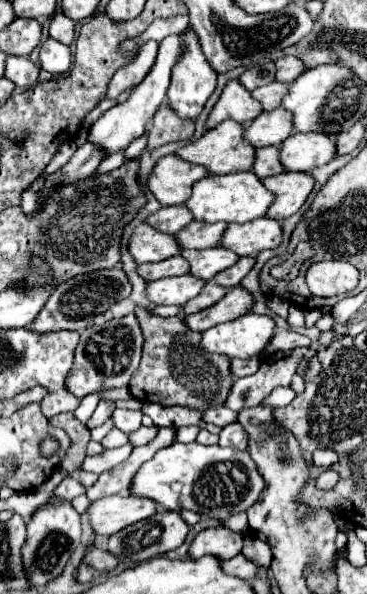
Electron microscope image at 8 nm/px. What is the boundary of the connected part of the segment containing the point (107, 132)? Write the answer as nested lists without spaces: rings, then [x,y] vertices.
[[[171,35],[165,37],[159,45],[159,55],[157,61],[153,65],[153,69],[149,71],[149,75],[143,79],[141,85],[137,85],[129,99],[125,103],[119,103],[117,107],[111,107],[109,111],[105,111],[91,127],[89,131],[89,141],[93,141],[95,145],[99,145],[107,155],[115,153],[119,149],[125,149],[133,139],[141,137],[147,129],[147,123],[153,119],[153,115],[157,113],[157,109],[161,107],[161,103],[165,101],[165,93],[169,89],[171,81],[171,69],[177,63],[177,59],[183,53],[183,43],[181,43],[181,35]]]

